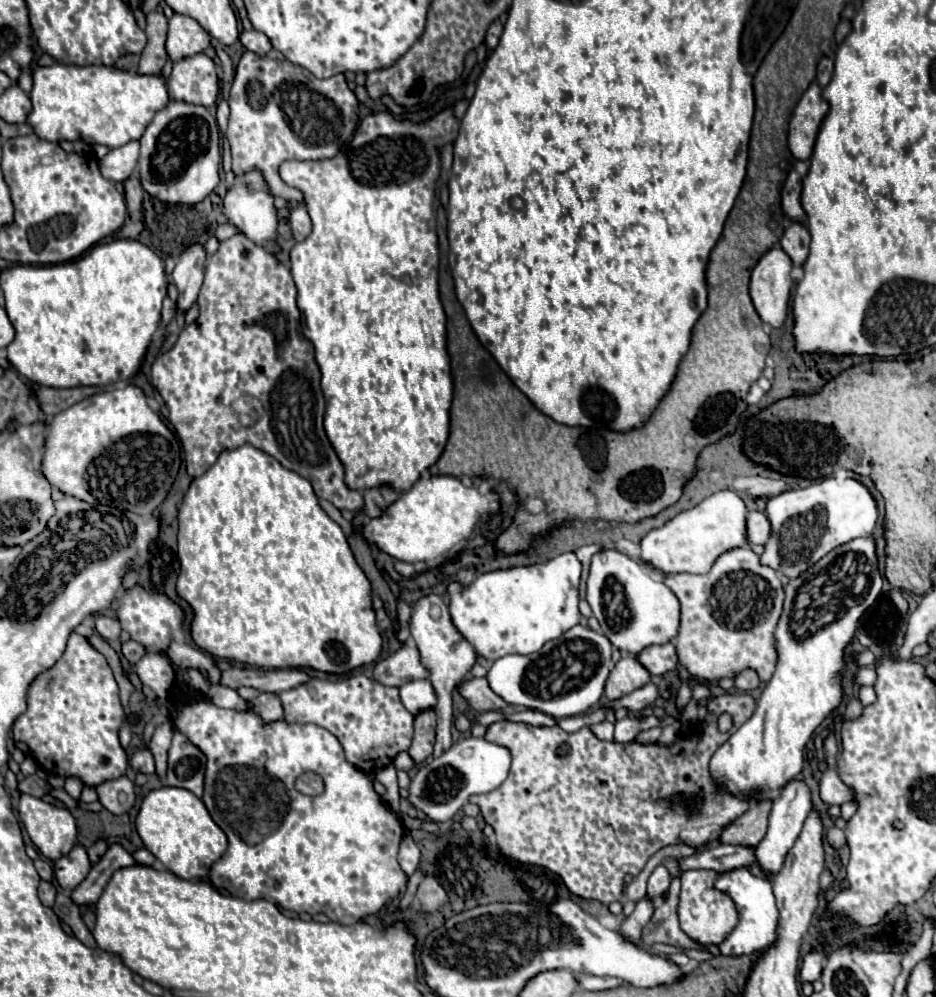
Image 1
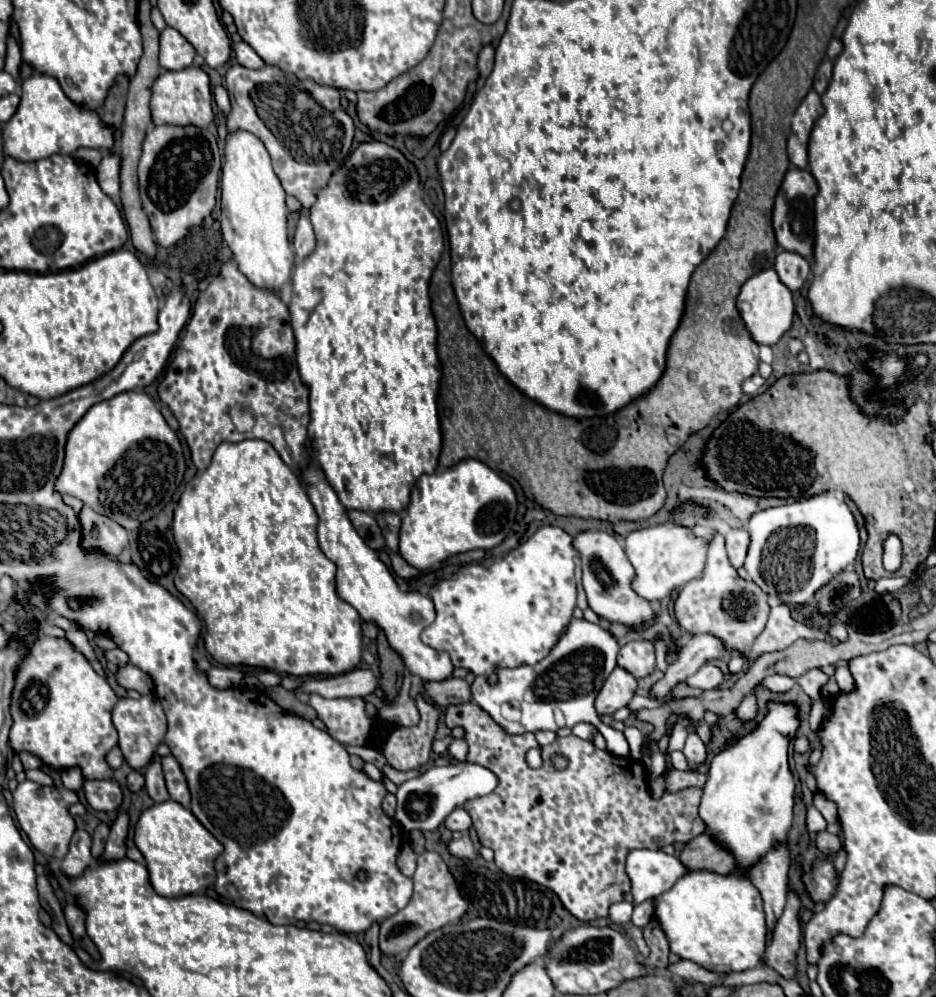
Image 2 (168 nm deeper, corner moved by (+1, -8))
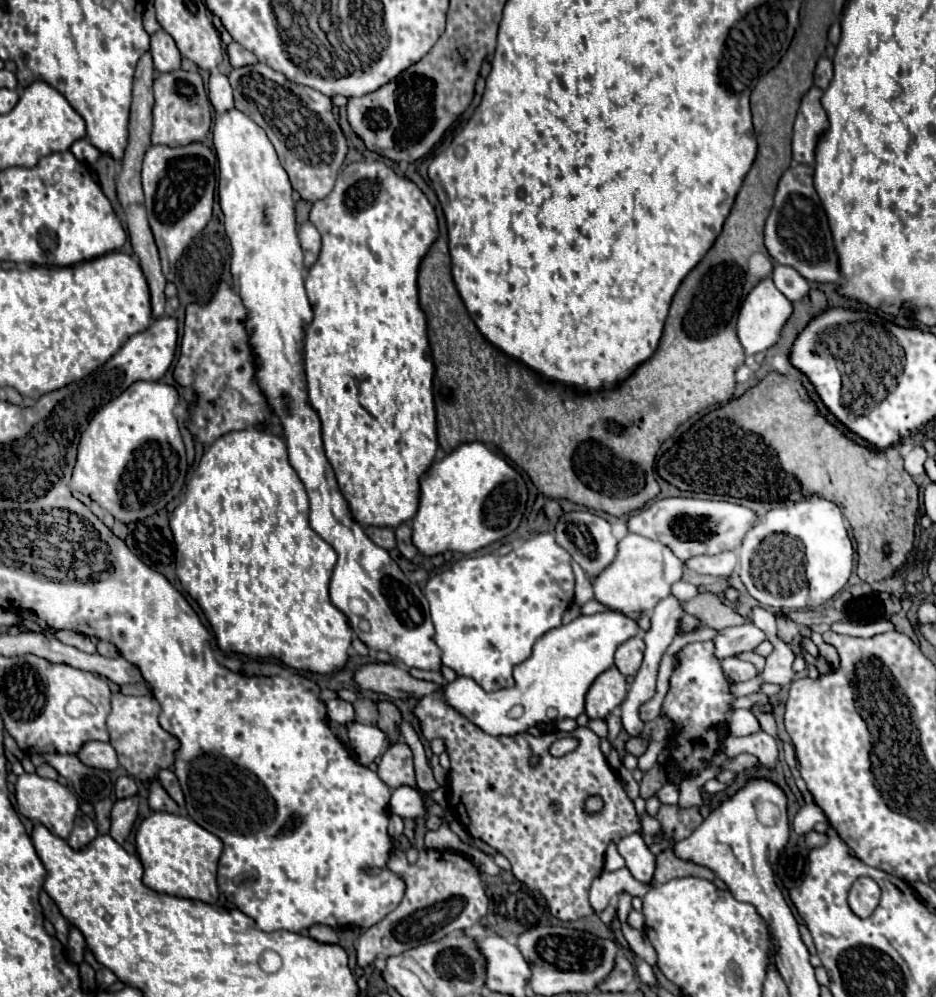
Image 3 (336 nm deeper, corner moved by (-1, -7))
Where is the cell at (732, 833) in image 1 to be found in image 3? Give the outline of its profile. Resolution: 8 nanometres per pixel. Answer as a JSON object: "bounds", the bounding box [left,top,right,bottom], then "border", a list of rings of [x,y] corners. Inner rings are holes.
{"bounds":[653,849,715,885],"border":[[[671,849],[661,851],[655,859],[657,859],[657,867],[653,873],[653,885],[667,883],[667,881],[677,879],[677,877],[701,877],[701,879],[709,879],[709,881],[715,879],[713,871],[699,867],[695,863],[687,863],[687,861],[677,859]]]}

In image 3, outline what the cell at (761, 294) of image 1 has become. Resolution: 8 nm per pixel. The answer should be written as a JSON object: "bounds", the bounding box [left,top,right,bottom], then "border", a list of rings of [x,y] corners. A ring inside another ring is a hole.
{"bounds":[737,279,793,355],"border":[[[763,279],[757,287],[753,287],[753,291],[747,295],[747,299],[739,311],[739,321],[737,321],[737,337],[743,345],[745,355],[755,355],[755,353],[767,351],[771,345],[775,345],[791,311],[793,311],[793,307],[791,307],[789,299],[785,299],[785,295],[781,295],[781,291],[777,291],[777,287],[773,285],[771,279]]]}

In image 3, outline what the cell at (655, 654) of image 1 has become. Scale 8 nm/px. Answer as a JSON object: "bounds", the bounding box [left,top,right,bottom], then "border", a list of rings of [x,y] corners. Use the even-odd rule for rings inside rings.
{"bounds":[615,635,645,677],"border":[[[635,635],[633,639],[627,639],[623,645],[617,647],[615,667],[621,671],[621,675],[633,677],[639,671],[643,661],[643,651],[645,651],[645,643],[639,635]]]}

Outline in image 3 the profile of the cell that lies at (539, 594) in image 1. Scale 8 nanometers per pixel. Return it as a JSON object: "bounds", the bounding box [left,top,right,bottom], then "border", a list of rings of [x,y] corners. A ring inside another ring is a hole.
{"bounds":[425,533,573,691],"border":[[[541,533],[507,555],[479,555],[463,557],[451,569],[431,577],[425,585],[425,597],[431,607],[431,621],[435,625],[435,643],[441,649],[441,663],[451,667],[457,675],[477,681],[485,691],[513,687],[513,665],[523,663],[535,641],[561,625],[561,617],[573,601],[573,569],[571,555],[555,543],[551,533]]]}

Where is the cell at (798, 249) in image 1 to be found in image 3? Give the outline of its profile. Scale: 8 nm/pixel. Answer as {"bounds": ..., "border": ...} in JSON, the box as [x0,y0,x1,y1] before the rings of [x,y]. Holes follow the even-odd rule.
{"bounds":[771,265,809,303],"border":[[[775,265],[773,269],[773,275],[771,275],[775,287],[793,303],[793,301],[799,301],[807,295],[809,291],[809,283],[793,269],[793,267],[787,267],[787,265]]]}

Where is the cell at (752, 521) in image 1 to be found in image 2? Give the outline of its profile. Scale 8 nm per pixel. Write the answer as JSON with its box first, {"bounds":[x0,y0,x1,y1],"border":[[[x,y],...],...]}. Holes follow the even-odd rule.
{"bounds":[725,528,749,568],"border":[[[733,528],[725,534],[725,546],[731,558],[731,564],[735,568],[743,566],[743,560],[747,556],[747,544],[749,544],[749,532],[745,528]]]}

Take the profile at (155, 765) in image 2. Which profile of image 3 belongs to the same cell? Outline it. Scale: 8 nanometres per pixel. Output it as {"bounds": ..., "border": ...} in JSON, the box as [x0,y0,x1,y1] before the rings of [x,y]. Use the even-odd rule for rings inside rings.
{"bounds":[149,781,179,813],"border":[[[159,781],[151,783],[151,789],[149,789],[149,807],[153,811],[173,811],[173,813],[179,813],[177,803],[167,795],[167,791],[159,785]]]}

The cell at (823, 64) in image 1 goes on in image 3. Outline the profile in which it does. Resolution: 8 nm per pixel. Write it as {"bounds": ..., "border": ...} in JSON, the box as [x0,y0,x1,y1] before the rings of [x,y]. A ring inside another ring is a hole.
{"bounds":[815,57,833,89],"border":[[[821,57],[815,67],[815,85],[825,89],[833,77],[833,63],[827,57]]]}

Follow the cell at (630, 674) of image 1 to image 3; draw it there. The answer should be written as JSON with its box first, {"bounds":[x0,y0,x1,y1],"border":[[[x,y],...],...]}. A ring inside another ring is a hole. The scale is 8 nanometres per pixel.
{"bounds":[585,667,627,719],"border":[[[611,667],[603,671],[589,687],[585,695],[585,713],[589,719],[605,719],[609,713],[613,713],[627,695],[627,683],[625,677],[617,671],[617,667]]]}

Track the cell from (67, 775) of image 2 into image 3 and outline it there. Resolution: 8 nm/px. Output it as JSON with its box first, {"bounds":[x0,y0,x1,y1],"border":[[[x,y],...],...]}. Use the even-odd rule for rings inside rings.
{"bounds":[77,741,119,771],"border":[[[103,741],[85,743],[79,749],[77,757],[89,767],[97,767],[97,769],[105,769],[105,771],[113,771],[119,765],[117,753],[113,751],[113,747],[109,743],[103,743]]]}

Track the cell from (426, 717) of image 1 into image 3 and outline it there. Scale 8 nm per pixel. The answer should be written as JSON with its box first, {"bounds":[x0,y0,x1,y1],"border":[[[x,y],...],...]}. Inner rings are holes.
{"bounds":[377,743,419,789],"border":[[[395,743],[385,751],[383,759],[377,765],[377,775],[391,789],[403,785],[419,789],[413,773],[413,753],[405,743]]]}

